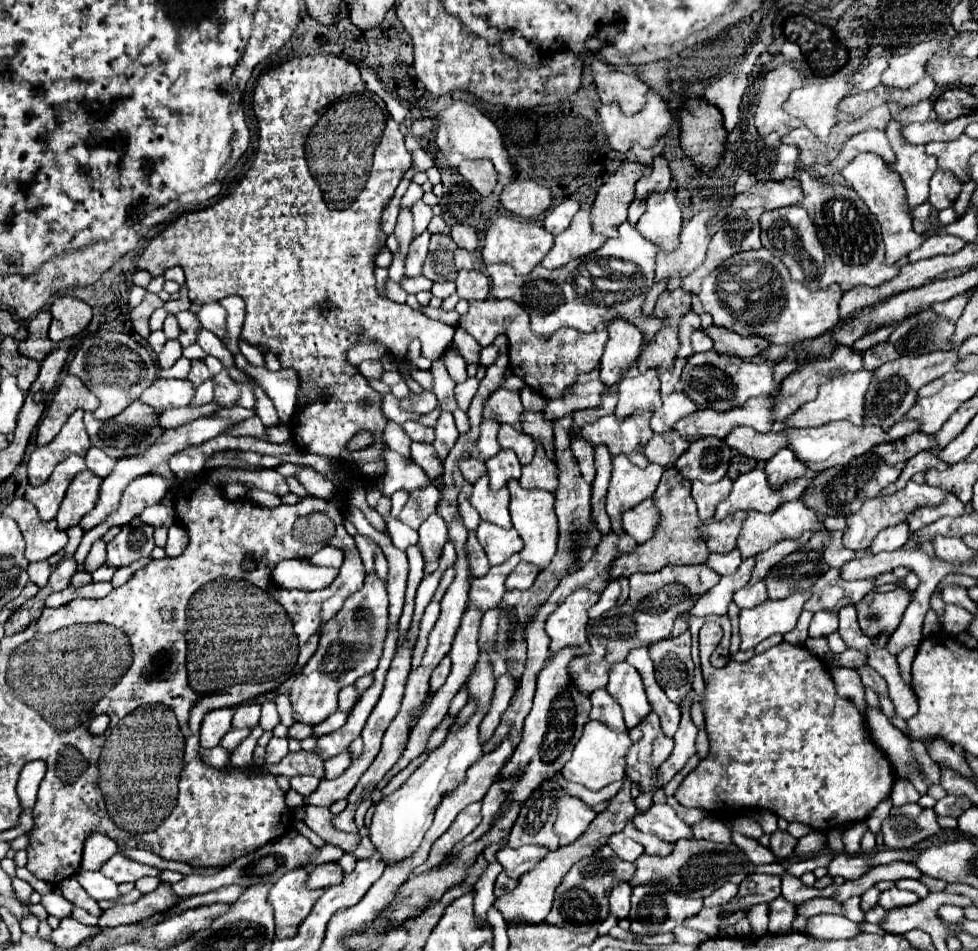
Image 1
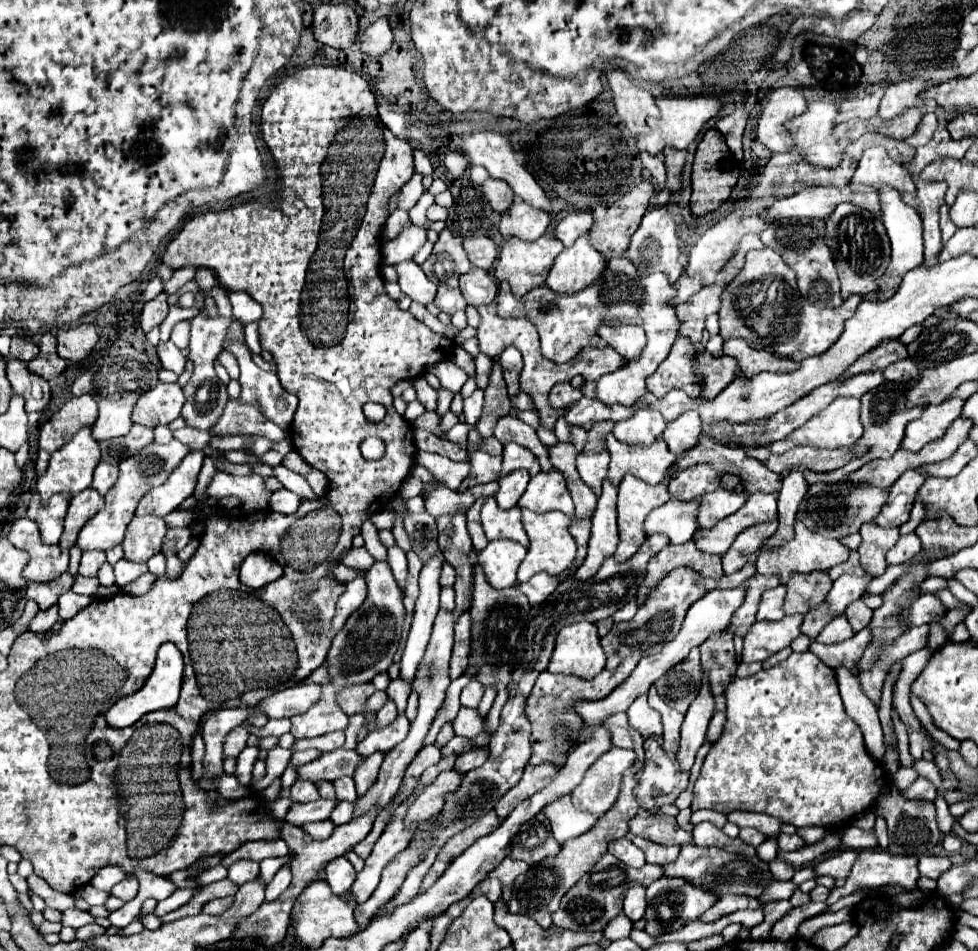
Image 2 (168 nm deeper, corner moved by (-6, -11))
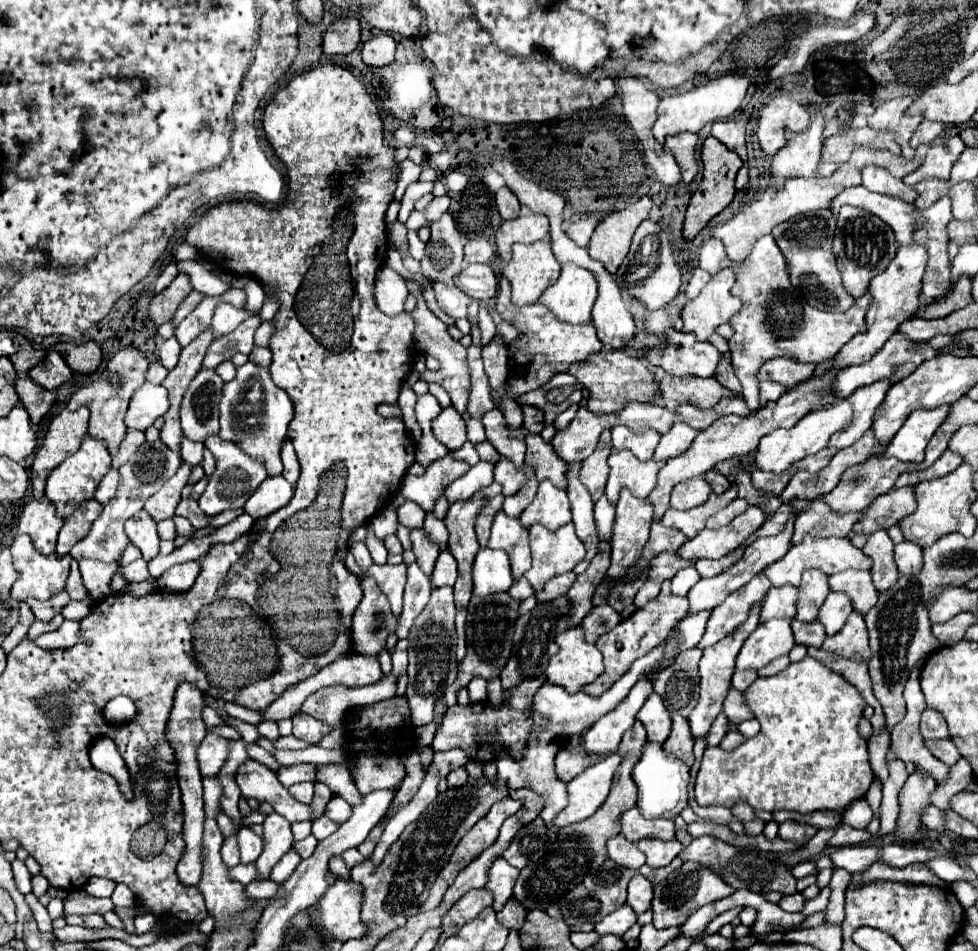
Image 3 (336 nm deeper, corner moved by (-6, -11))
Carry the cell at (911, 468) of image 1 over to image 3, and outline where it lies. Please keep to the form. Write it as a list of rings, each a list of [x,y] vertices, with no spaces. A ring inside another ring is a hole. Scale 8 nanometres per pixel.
[[[906,485],[900,489],[892,489],[884,495],[880,495],[862,515],[858,527],[854,527],[854,533],[870,535],[878,529],[890,529],[892,525],[898,525],[906,515],[916,511],[916,499],[914,499],[914,487]]]

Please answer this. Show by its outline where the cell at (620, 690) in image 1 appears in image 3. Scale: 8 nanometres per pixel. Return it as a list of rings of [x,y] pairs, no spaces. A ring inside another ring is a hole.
[[[654,691],[648,695],[646,703],[642,705],[638,713],[638,721],[642,721],[642,725],[646,727],[648,741],[656,741],[656,743],[666,741],[670,733],[670,713]]]

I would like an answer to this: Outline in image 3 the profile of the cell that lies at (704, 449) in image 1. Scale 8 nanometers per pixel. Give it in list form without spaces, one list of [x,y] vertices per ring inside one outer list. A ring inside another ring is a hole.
[[[702,475],[694,477],[690,481],[682,481],[682,483],[674,485],[674,489],[672,489],[670,507],[674,507],[674,509],[698,507],[708,499],[710,493],[712,493],[712,487],[710,487],[710,483],[706,483],[706,479]]]

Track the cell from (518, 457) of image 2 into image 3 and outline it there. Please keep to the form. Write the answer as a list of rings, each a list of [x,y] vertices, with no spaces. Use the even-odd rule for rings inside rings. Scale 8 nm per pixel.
[[[504,457],[494,467],[494,481],[502,485],[502,495],[514,495],[530,475],[534,475],[534,467],[528,467],[526,463],[524,467],[514,467],[514,463]]]

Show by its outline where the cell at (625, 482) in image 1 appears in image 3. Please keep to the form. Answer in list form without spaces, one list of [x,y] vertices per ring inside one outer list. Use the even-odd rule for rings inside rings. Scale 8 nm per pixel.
[[[630,489],[620,491],[616,505],[616,523],[612,535],[612,565],[610,577],[622,577],[638,561],[640,551],[648,543],[654,505],[648,499],[638,499]]]

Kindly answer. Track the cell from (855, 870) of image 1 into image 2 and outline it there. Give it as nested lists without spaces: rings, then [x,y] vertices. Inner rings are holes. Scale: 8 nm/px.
[[[864,849],[860,851],[844,887],[834,887],[826,899],[828,905],[840,897],[854,893],[860,887],[878,889],[884,885],[900,885],[904,889],[916,889],[918,881],[918,857],[914,855],[892,855],[888,851]]]

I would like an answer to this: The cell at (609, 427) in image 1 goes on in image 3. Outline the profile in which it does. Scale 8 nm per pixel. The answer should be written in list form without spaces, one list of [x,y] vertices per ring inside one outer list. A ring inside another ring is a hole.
[[[616,451],[608,457],[610,465],[610,477],[606,483],[606,497],[616,503],[618,493],[622,487],[628,487],[638,497],[648,497],[654,489],[658,471],[662,469],[662,463],[648,459],[640,461],[630,451]]]

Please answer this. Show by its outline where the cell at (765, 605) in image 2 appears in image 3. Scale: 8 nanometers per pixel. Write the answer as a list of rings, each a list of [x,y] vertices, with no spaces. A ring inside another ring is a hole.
[[[792,585],[770,587],[762,601],[760,621],[764,623],[766,619],[772,619],[772,617],[792,619],[796,615],[796,597],[798,597],[798,589]]]

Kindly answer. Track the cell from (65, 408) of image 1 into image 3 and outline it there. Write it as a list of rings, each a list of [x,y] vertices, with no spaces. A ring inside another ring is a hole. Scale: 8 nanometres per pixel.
[[[80,407],[78,411],[64,409],[56,415],[44,435],[42,447],[38,449],[32,465],[32,489],[34,499],[44,497],[44,485],[48,473],[58,467],[68,455],[78,451],[82,437],[88,433],[88,407]]]

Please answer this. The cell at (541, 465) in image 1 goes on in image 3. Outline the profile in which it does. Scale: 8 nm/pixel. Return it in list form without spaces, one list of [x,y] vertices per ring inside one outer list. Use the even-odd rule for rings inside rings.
[[[548,479],[540,481],[534,501],[522,511],[520,519],[526,527],[530,527],[532,523],[544,523],[552,531],[570,523],[572,511],[566,491],[554,487]]]

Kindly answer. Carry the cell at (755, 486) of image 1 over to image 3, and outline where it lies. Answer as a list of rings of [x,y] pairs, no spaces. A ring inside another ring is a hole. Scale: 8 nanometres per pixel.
[[[748,505],[748,509],[734,517],[726,527],[702,529],[694,539],[686,541],[678,549],[678,555],[684,559],[720,559],[734,551],[738,543],[752,535],[764,521],[766,513],[756,505]]]

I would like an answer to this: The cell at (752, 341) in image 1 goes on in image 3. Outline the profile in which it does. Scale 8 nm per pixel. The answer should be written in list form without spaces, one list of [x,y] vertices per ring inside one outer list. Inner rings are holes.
[[[778,357],[778,359],[770,359],[766,361],[760,371],[758,371],[758,381],[764,379],[772,379],[784,387],[794,387],[794,383],[802,383],[804,379],[808,379],[812,375],[816,365],[806,365],[806,363],[798,363],[794,359],[788,357]]]

